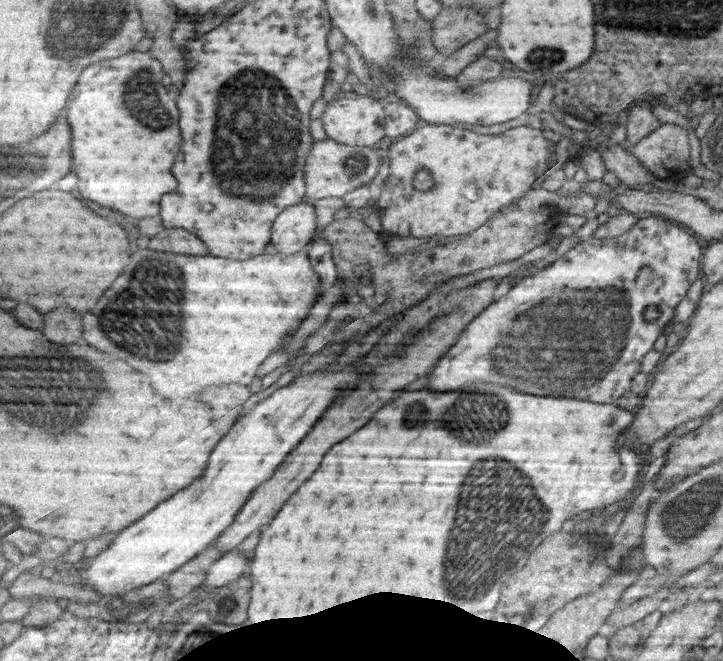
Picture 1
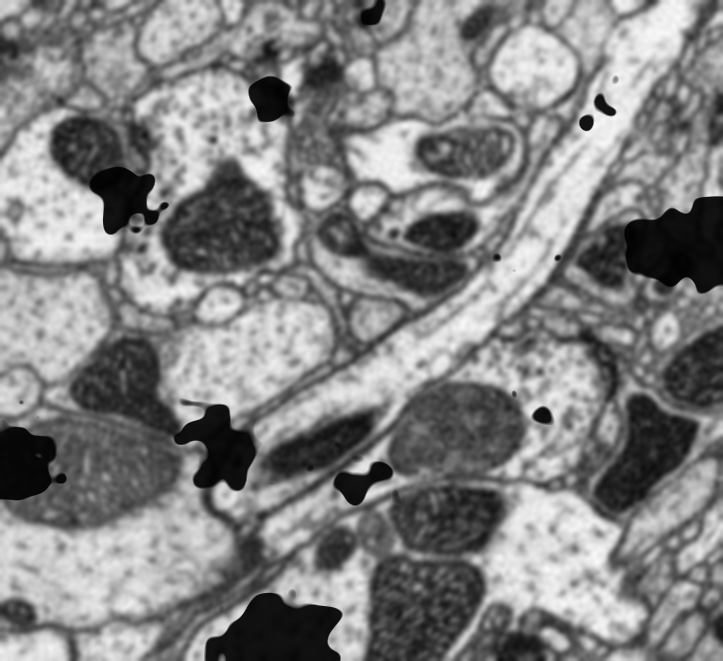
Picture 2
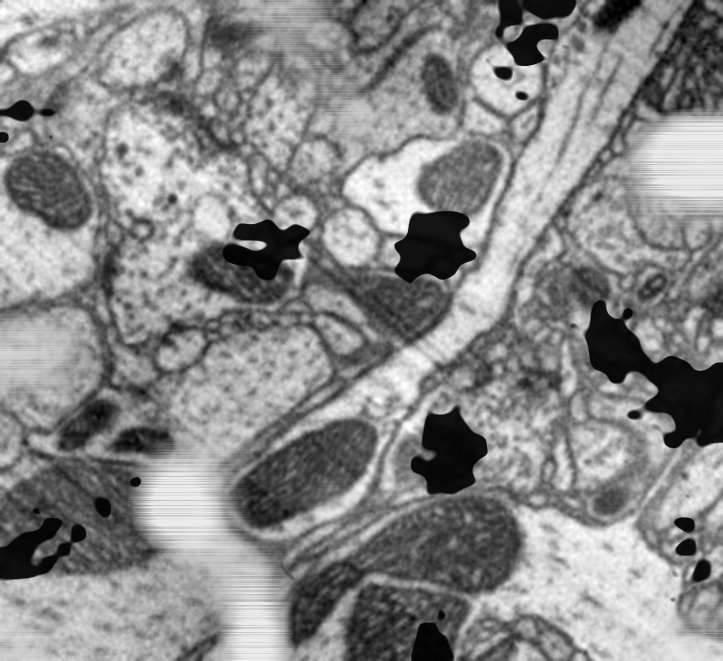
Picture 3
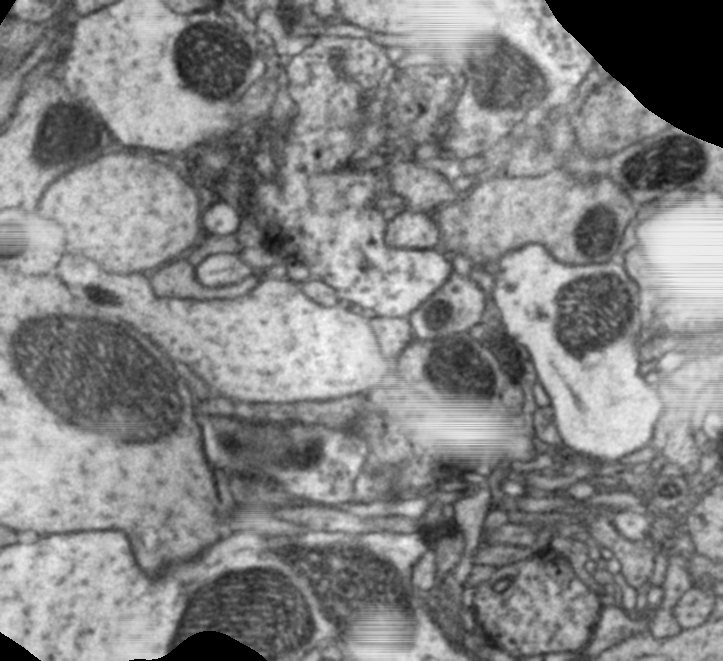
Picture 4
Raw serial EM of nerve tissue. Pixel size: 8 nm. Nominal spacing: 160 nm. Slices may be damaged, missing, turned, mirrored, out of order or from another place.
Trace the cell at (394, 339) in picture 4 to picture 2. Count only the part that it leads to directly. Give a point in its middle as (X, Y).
(371, 319)

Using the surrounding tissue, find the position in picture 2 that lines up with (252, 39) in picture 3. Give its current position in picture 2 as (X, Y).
(289, 9)

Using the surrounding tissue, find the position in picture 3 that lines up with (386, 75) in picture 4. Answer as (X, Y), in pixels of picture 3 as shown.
(187, 109)

